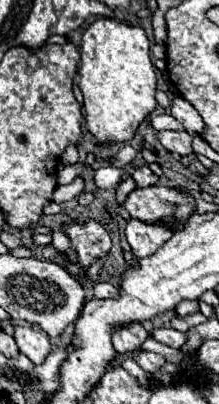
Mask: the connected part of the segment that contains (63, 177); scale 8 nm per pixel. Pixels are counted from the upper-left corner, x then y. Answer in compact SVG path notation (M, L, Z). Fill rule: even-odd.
M77 164L75 166L70 166L59 170L56 173L56 180L58 185L66 185L73 182L74 178L82 173L82 165Z

